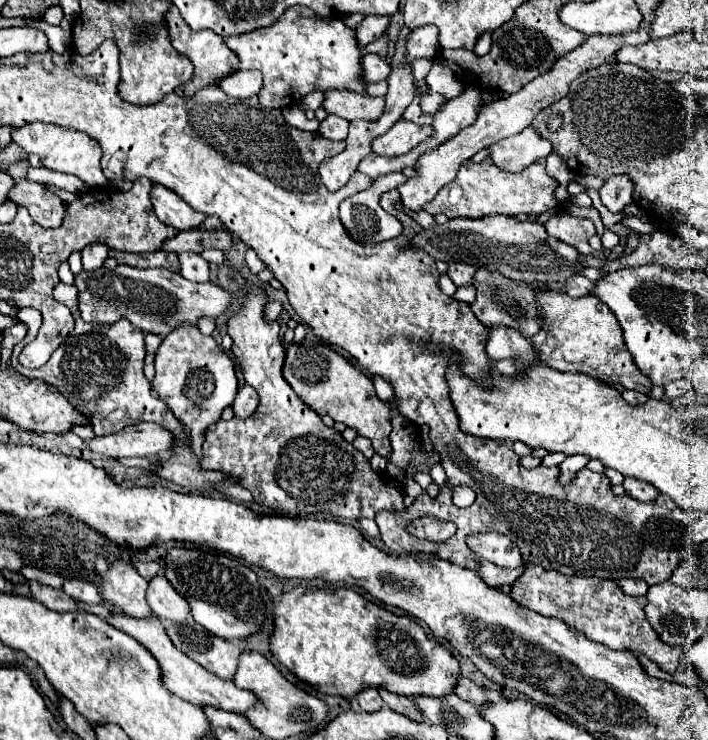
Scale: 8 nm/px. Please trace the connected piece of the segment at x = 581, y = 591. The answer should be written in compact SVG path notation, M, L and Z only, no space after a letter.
M527 564L523 576L513 584L511 598L541 616L563 620L565 624L587 634L593 642L601 642L613 650L631 650L645 654L665 672L673 674L679 666L681 648L665 644L645 618L643 604L647 604L647 598L625 596L625 592L613 580L563 576L557 570L545 570L543 566Z

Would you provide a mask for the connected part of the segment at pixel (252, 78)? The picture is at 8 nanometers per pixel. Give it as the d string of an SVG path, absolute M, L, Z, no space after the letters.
M237 72L231 76L231 84L221 84L221 90L225 90L229 96L235 98L247 98L259 92L263 84L261 72Z

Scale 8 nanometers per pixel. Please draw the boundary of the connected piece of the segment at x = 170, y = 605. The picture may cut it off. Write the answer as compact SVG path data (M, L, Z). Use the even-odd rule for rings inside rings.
M153 576L147 586L147 604L161 620L183 622L189 618L189 604L175 592L165 576Z

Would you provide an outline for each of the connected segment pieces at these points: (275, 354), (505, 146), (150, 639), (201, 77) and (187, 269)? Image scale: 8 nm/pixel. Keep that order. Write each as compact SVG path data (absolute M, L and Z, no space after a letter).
M239 272L231 274L231 278L245 290L237 314L227 320L227 334L233 338L231 352L243 370L245 382L257 390L261 402L247 420L219 420L219 424L209 428L201 468L221 470L227 472L227 476L239 478L257 504L285 510L295 518L327 514L357 520L373 518L383 508L403 510L403 490L399 482L391 486L391 482L387 484L373 472L369 460L347 442L341 432L325 426L317 412L305 408L281 376L285 350L279 338L279 322L263 316L267 304L263 288L251 284Z
M525 128L523 132L503 138L489 146L489 158L507 172L521 172L531 162L545 158L551 152L551 142L543 140L535 128Z
M111 614L107 618L107 622L113 628L119 628L121 632L125 632L127 636L133 636L139 644L143 644L151 652L151 656L155 656L155 660L159 660L163 686L169 688L173 694L181 696L183 700L197 704L197 706L213 706L213 708L221 708L221 710L237 712L237 714L243 714L251 706L257 704L257 698L249 690L239 690L233 682L227 682L211 672L207 672L201 664L197 664L195 660L185 656L181 650L177 650L157 618L133 618L127 614Z
M171 6L171 10L167 12L167 26L169 26L169 36L171 36L173 48L175 48L179 54L187 56L187 58L193 62L193 66L195 66L195 74L193 74L191 82L187 82L187 84L183 84L181 88L177 88L175 94L181 94L181 96L185 96L185 98L187 98L187 96L193 96L195 92L199 92L199 90L203 90L203 88L207 88L207 86L215 86L219 80L223 80L223 78L227 78L229 74L233 74L233 70L237 68L239 60L237 60L235 52L231 52L231 50L225 46L225 40L223 40L221 36L217 36L215 32L209 32L209 30L201 30L201 32L191 30L189 24L183 20L183 16L179 14L179 10L177 10L175 6Z
M181 252L181 274L191 282L207 282L209 280L209 262L203 260L199 254L193 252Z

